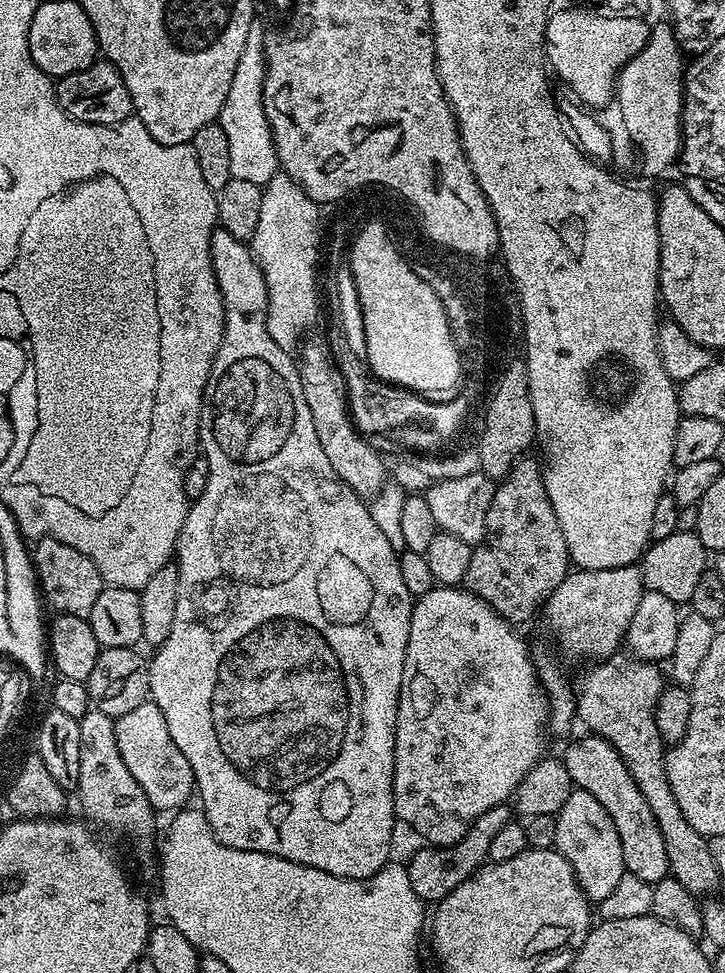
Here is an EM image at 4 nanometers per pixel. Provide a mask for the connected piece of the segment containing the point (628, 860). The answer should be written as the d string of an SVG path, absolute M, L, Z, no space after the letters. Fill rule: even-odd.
M584 734L581 740L576 740L568 749L562 753L562 759L566 770L570 770L570 778L576 788L586 790L586 794L594 794L598 802L602 802L602 807L606 809L606 814L610 814L610 822L614 822L614 830L618 830L618 838L622 838L622 858L624 859L624 871L629 872L637 878L642 878L642 882L653 885L669 875L668 859L666 858L666 842L662 842L662 830L658 830L658 818L654 818L654 813L650 806L646 806L646 798L642 798L642 790L638 782L630 774L626 762L600 736Z

